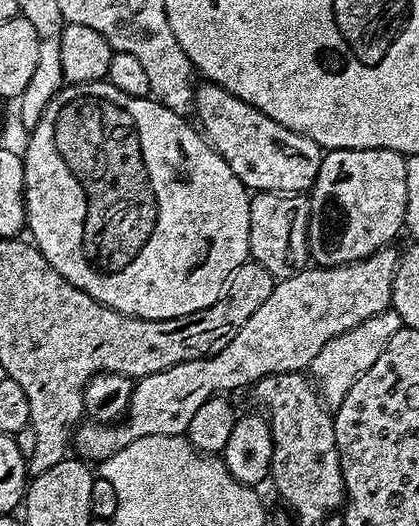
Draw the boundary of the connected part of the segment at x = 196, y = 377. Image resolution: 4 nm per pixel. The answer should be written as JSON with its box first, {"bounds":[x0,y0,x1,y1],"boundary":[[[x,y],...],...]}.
{"bounds":[70,246,398,465],"boundary":[[[395,246],[383,247],[362,261],[347,263],[341,267],[309,266],[292,275],[288,279],[277,282],[275,289],[258,305],[258,309],[250,316],[250,321],[230,337],[230,341],[222,350],[201,359],[182,361],[178,365],[170,365],[158,373],[144,375],[135,380],[130,405],[122,421],[84,421],[75,428],[70,440],[75,454],[92,465],[99,465],[118,449],[126,449],[130,441],[138,441],[138,437],[154,437],[155,435],[184,435],[188,430],[195,411],[206,405],[213,395],[232,393],[239,387],[251,388],[267,375],[277,375],[287,371],[303,372],[311,368],[314,357],[318,357],[322,345],[350,329],[354,325],[362,325],[370,317],[389,310],[392,305],[392,286],[396,276],[398,251]]]}

